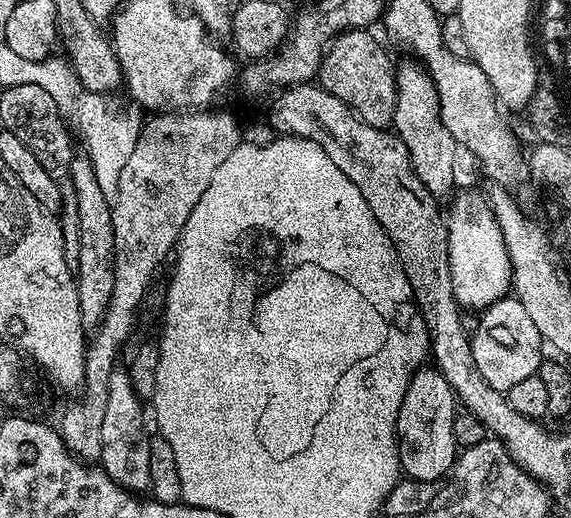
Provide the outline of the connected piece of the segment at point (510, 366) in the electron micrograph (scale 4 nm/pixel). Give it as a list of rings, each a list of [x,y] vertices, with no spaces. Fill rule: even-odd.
[[[514,296],[502,298],[499,302],[487,307],[478,315],[479,323],[476,324],[475,330],[470,331],[471,351],[473,352],[473,364],[477,364],[477,372],[493,384],[493,388],[506,391],[513,388],[513,384],[525,380],[525,376],[533,376],[539,372],[539,363],[545,357],[545,343],[539,337],[537,327],[533,324],[533,319],[525,313],[525,307],[519,303]]]

